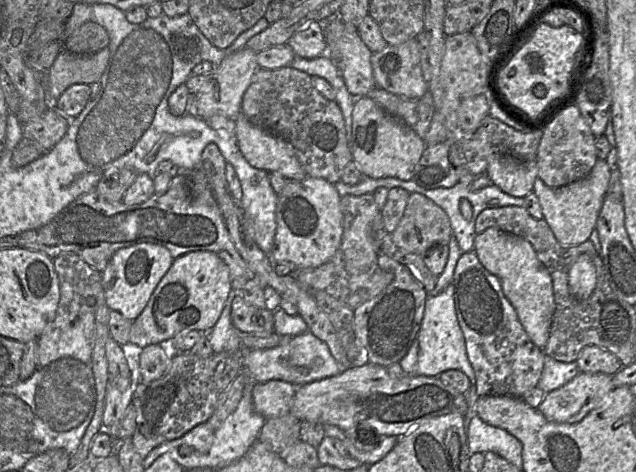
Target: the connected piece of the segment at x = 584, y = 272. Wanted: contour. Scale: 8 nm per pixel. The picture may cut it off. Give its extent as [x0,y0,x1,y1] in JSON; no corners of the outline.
[568,256,597,300]

